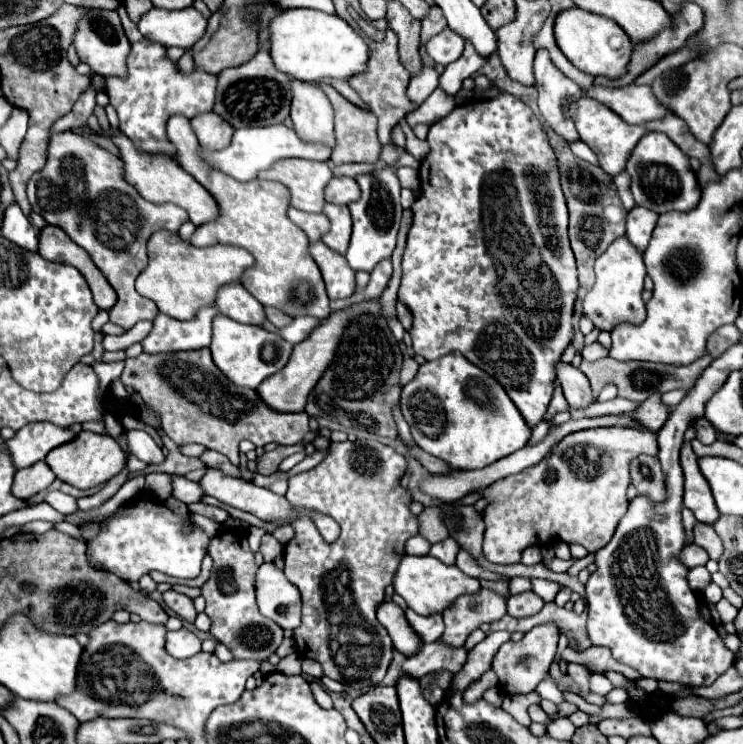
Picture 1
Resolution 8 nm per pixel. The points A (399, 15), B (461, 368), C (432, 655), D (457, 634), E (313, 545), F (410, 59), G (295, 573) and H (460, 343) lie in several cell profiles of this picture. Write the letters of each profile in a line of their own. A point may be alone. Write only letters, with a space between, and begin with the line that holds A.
A F
B
C
D
E G
H

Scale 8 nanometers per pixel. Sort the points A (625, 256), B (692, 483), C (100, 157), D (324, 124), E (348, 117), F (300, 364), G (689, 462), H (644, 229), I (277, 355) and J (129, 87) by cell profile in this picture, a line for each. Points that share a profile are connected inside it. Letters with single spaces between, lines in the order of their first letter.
A
B G
C
D
E
F
H
I
J

